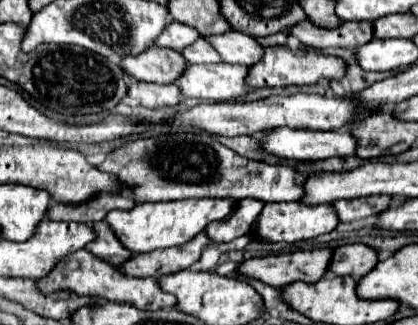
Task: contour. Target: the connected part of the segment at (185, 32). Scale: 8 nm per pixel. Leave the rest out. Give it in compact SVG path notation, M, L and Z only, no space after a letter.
M172 21L160 33L160 37L156 39L156 45L168 47L174 51L182 51L186 45L190 45L190 41L196 41L196 39L200 39L200 33L196 29L190 29L190 25L182 25L182 23Z

